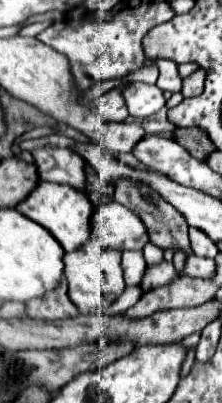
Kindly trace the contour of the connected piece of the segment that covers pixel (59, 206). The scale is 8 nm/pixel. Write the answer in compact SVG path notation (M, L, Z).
M40 181L40 187L34 189L34 193L30 193L28 199L24 199L24 203L20 203L16 209L22 215L26 215L28 219L46 227L58 239L58 243L64 247L64 251L68 251L68 253L76 251L78 247L88 243L92 237L90 219L94 215L94 205L86 193L74 191L74 187Z

